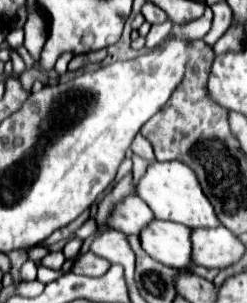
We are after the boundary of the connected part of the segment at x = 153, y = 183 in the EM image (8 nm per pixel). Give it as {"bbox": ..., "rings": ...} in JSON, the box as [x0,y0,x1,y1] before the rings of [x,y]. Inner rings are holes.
{"bbox":[136,161,222,229],"rings":[[[156,161],[154,165],[148,167],[146,175],[138,181],[136,189],[138,189],[138,197],[144,199],[146,205],[150,205],[150,209],[154,211],[154,215],[162,221],[182,223],[190,229],[220,227],[222,225],[220,219],[214,215],[214,207],[210,205],[210,201],[202,193],[194,171],[190,171],[190,167],[186,167],[180,161],[166,161],[166,163]]]}

